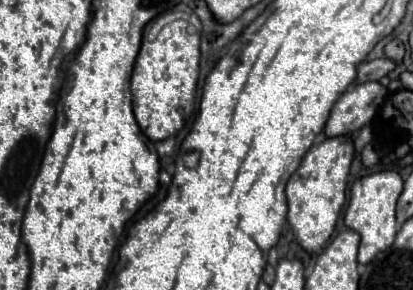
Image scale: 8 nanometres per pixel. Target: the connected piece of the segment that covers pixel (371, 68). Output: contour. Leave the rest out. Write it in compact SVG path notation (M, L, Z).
M378 58L378 60L372 60L372 62L362 62L362 64L358 66L356 84L370 82L370 80L380 80L380 78L386 76L392 68L394 68L394 62L388 60L388 58Z

